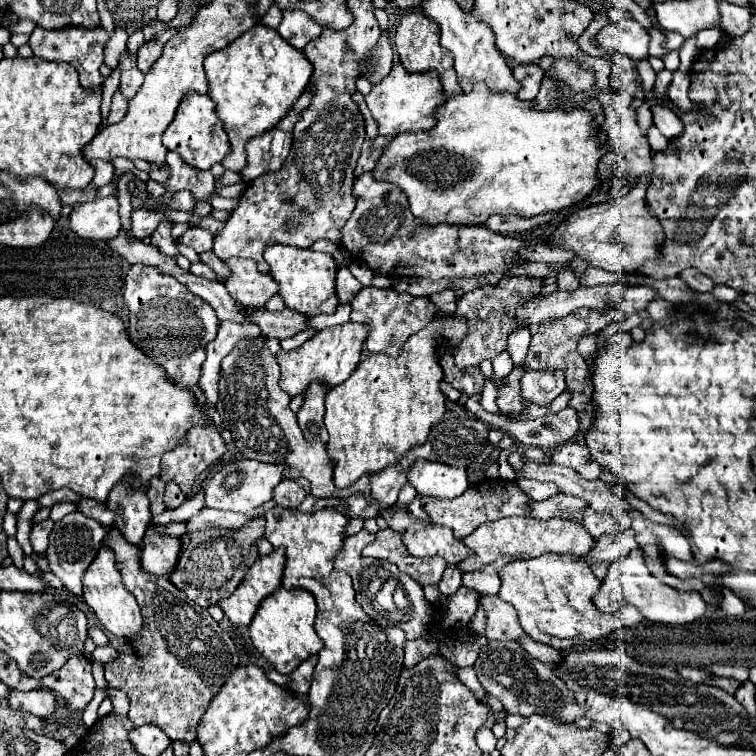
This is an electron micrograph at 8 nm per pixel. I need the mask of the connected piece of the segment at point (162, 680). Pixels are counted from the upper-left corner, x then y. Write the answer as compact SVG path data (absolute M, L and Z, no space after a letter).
M117 529L107 531L107 547L115 553L117 569L123 577L125 587L135 595L141 615L143 615L143 627L141 633L127 639L123 649L117 653L117 657L105 665L105 679L111 687L117 687L127 693L129 697L129 713L127 717L135 725L153 723L157 725L169 739L179 739L183 743L191 743L197 737L197 723L201 715L205 713L205 707L217 695L221 685L227 681L229 673L237 667L237 649L233 639L219 627L219 623L197 603L193 603L189 597L185 597L183 591L173 587L169 579L157 577L147 573L141 567L141 549L129 547L125 539L121 539L121 533Z

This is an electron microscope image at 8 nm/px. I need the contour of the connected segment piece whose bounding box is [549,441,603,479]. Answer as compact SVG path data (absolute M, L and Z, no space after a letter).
M571 441L549 451L549 459L557 465L575 469L585 479L599 479L601 469L603 469L603 467L597 467L597 463L593 463L593 457L589 455L589 449L585 445L571 443Z

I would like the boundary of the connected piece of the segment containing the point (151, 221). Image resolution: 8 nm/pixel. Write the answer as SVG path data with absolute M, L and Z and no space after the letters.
M145 209L133 211L131 213L131 233L133 233L133 237L137 237L137 239L149 237L161 219L165 219L161 213L153 213L153 211L145 211Z

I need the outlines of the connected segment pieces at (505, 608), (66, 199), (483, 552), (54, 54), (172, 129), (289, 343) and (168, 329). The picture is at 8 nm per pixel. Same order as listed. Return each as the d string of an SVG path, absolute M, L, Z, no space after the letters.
M483 595L481 607L485 611L485 637L499 639L499 641L517 641L521 635L521 625L517 623L517 613L513 611L511 603L501 601L497 595Z
M67 189L63 193L59 193L61 201L65 205L75 205L75 203L83 203L83 201L93 201L95 199L95 191L81 191L81 189Z
M503 517L497 521L481 523L471 535L467 535L463 539L463 543L473 551L471 557L467 557L465 561L461 561L457 565L465 573L465 571L477 571L503 555L515 555L519 559L539 557L545 553L585 555L585 551L589 551L589 547L593 547L595 541L575 521L567 521L567 519L559 519L559 517L553 517L547 521L537 521L537 519L529 519L529 517Z
M37 27L29 37L29 45L37 57L45 61L65 61L73 65L79 71L79 81L85 89L97 89L103 85L99 67L103 63L103 49L107 41L109 41L109 33L103 27L93 27L93 29L65 27L55 31L45 31L43 27Z
M189 91L181 99L177 115L171 121L171 125L167 127L165 135L163 135L163 143L165 143L167 149L179 153L181 159L187 165L191 165L195 169L201 169L201 171L207 171L215 163L221 163L225 159L225 155L229 153L229 149L231 149L227 133L223 129L223 123L215 115L215 103L211 101L209 95L199 95L195 91Z
M307 329L307 331L301 331L301 333L297 333L297 335L293 335L293 337L285 339L285 341L281 341L281 347L283 347L283 351L297 349L297 347L301 347L307 339L311 339L315 333L317 333L317 329Z
M141 263L133 265L127 275L125 303L131 311L129 315L129 337L131 341L149 355L155 363L165 367L171 381L191 387L199 403L205 403L205 395L199 389L201 365L205 361L205 345L215 339L219 319L207 303L201 303L197 295L185 291L177 279L161 273L155 267L145 267Z

